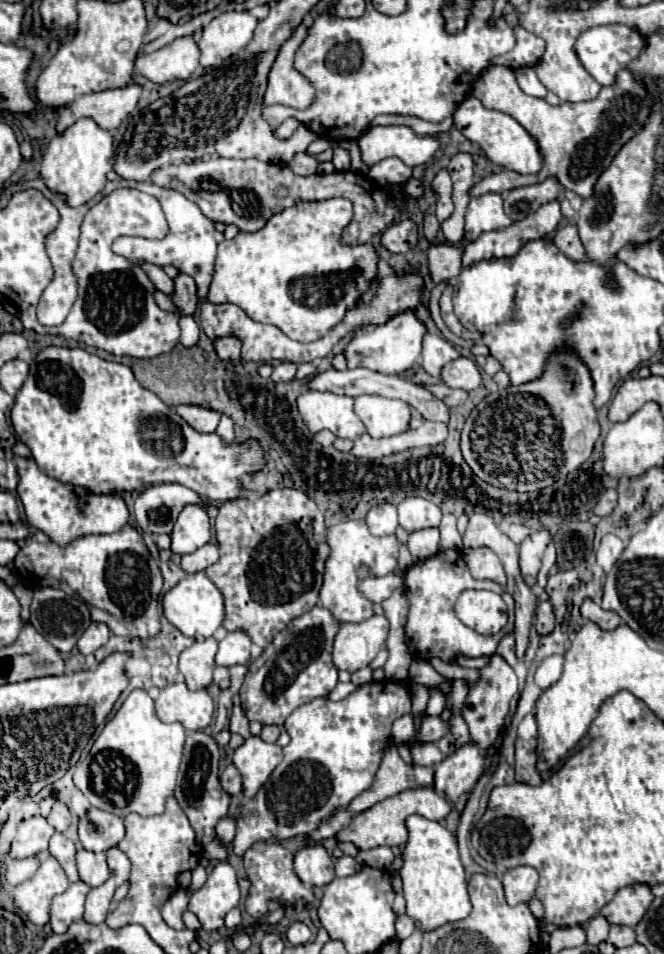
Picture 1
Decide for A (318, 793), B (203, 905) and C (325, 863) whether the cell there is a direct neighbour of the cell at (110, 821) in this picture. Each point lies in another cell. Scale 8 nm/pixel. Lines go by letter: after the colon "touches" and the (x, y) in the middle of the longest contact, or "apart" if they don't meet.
A: apart
B: apart
C: apart

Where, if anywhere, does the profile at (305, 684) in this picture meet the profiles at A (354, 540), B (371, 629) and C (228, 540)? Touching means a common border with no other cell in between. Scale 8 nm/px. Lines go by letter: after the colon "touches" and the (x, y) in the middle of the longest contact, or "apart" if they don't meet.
A: touches (329, 612)
B: touches (332, 648)
C: touches (288, 624)

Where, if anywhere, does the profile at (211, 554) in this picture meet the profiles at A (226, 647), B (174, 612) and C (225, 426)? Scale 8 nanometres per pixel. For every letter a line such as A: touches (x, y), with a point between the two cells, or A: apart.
A: apart
B: touches (196, 572)
C: apart

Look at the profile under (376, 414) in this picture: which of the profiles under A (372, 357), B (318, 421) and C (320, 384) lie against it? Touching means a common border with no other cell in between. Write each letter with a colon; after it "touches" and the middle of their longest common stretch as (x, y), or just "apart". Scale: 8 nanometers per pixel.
A: apart
B: touches (357, 415)
C: touches (381, 397)

